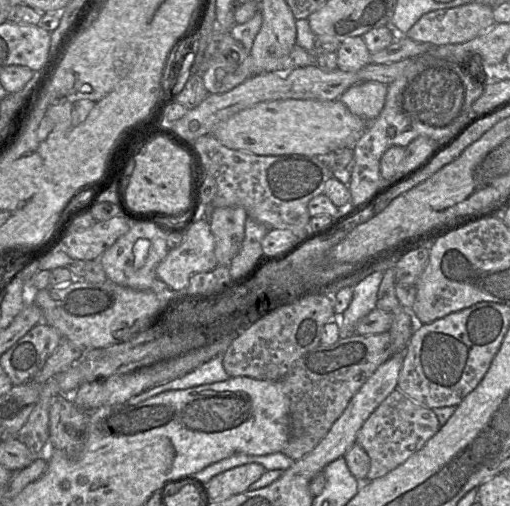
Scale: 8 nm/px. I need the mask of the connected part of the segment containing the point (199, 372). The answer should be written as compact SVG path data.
M220 354L182 377L132 396L127 403L135 405L165 391L187 389L199 385L226 381L229 378L231 378L231 376L223 367L223 354Z

